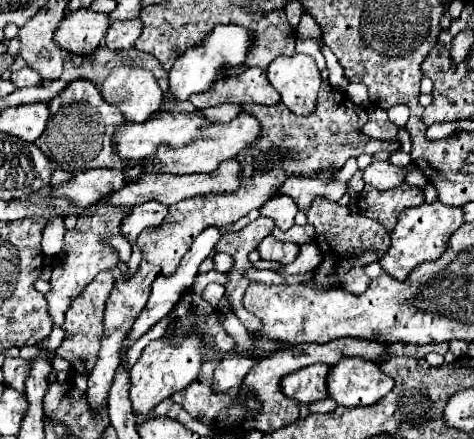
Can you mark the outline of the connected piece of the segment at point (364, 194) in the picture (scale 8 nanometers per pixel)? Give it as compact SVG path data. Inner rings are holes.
M404 183L388 191L380 191L370 184L365 184L360 196L361 198L358 198L360 213L382 223L388 233L392 233L398 215L406 207L416 207L424 203L424 191L410 183Z

